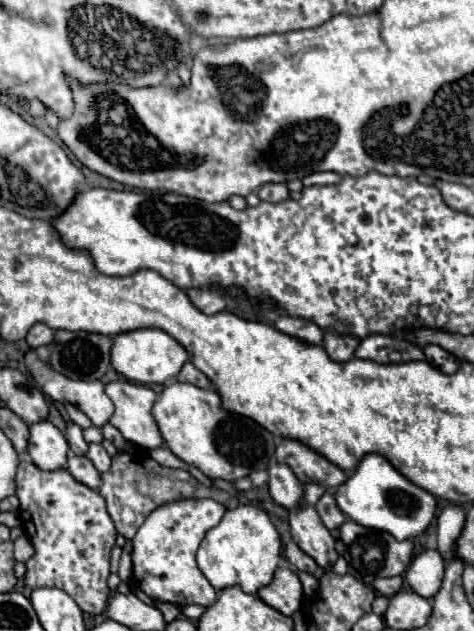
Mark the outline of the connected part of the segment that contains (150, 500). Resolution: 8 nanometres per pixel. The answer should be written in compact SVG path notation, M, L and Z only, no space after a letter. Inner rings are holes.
M123 452L123 454L113 456L111 468L101 474L101 486L97 492L105 498L107 512L111 516L111 520L115 522L117 532L129 540L135 536L135 532L145 522L145 518L151 514L151 510L155 510L157 506L161 506L165 502L173 502L173 500L181 500L181 498L211 498L229 510L239 506L239 500L231 492L223 492L219 488L205 486L205 484L197 482L189 472L165 468L165 466L157 464L151 456L141 454L141 452ZM123 508L131 508L135 512L135 520L131 524L121 522Z

